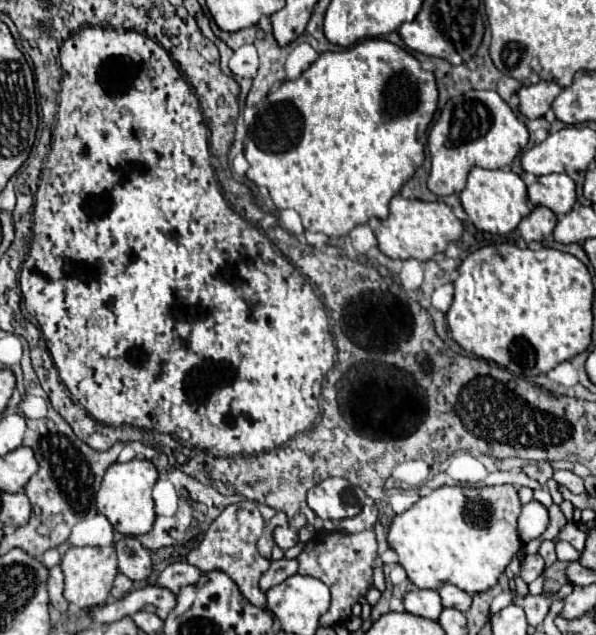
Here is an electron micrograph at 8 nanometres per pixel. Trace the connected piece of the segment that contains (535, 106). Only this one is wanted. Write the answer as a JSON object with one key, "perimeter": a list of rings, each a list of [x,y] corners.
{"perimeter":[[[547,80],[521,88],[517,92],[517,96],[521,100],[519,110],[527,118],[541,118],[551,108],[551,104],[559,96],[559,92],[561,92],[561,86],[557,82],[547,82]]]}

